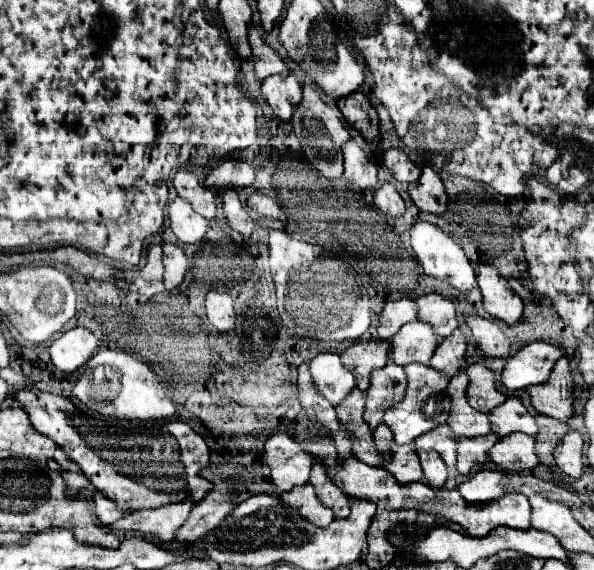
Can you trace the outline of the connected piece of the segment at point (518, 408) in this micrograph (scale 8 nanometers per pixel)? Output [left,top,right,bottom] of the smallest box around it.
[491,396,539,438]

